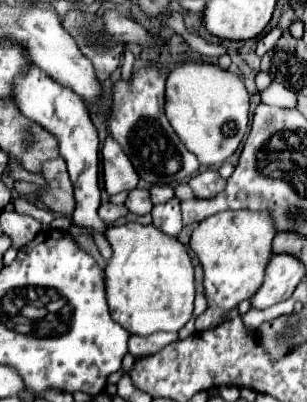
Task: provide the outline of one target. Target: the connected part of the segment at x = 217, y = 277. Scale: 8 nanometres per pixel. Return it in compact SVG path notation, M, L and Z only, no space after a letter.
M250 209L222 211L218 215L212 215L210 219L204 219L202 223L198 223L198 227L194 229L194 233L190 237L190 247L204 267L204 289L206 289L206 301L210 307L208 307L208 311L204 311L202 315L196 317L196 331L206 331L206 329L220 325L224 311L236 307L242 299L250 299L258 291L258 287L264 281L266 267L274 255L272 253L274 235L276 235L274 219L272 219L270 211L266 211L266 209L264 211L250 211Z

